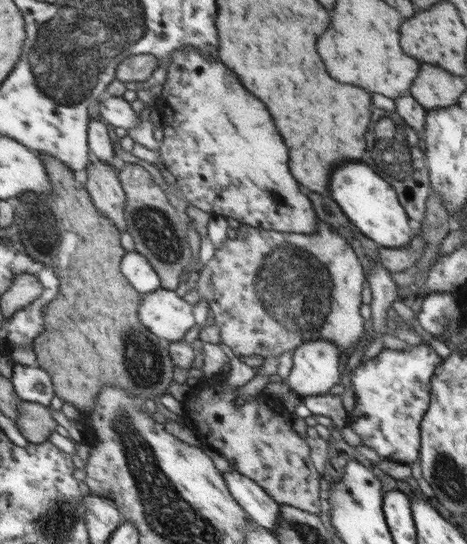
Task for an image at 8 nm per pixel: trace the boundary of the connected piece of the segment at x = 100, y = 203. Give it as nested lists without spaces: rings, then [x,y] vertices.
[[[93,156],[84,183],[90,192],[95,206],[110,218],[121,231],[128,230],[125,211],[128,201],[122,182],[119,178],[120,171],[97,156]]]

